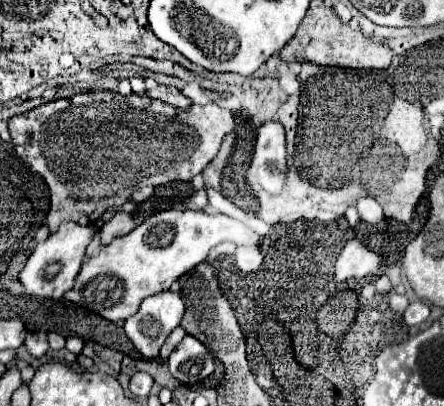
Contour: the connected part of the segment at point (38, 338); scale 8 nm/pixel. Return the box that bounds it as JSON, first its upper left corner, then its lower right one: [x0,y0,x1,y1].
[24,333,48,357]

